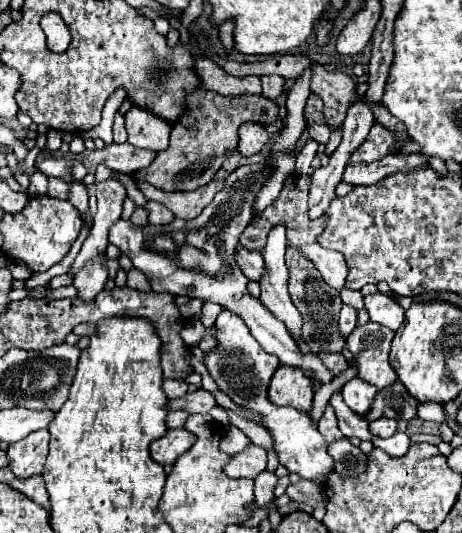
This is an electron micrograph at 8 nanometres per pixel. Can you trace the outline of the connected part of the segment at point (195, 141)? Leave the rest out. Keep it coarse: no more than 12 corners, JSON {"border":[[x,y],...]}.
{"border":[[188,96],[170,146],[134,174],[164,192],[208,184],[244,122],[272,124],[264,96]]}

